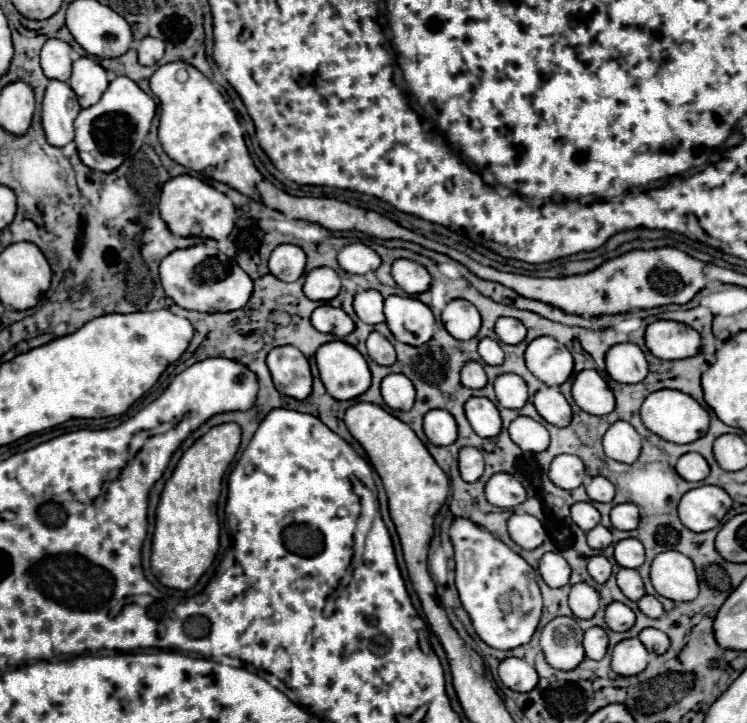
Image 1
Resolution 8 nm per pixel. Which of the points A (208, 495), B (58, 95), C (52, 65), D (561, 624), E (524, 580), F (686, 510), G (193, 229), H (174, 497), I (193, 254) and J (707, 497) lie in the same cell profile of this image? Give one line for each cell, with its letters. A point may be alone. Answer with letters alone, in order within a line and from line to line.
A H
B
C
D
E
F J
G
I

